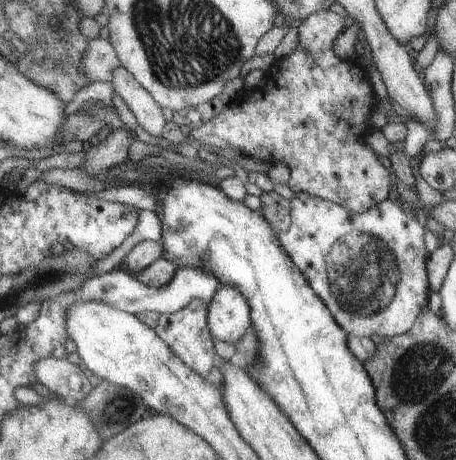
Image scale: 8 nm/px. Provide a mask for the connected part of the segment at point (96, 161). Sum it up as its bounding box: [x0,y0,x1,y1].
[81,127,135,175]

